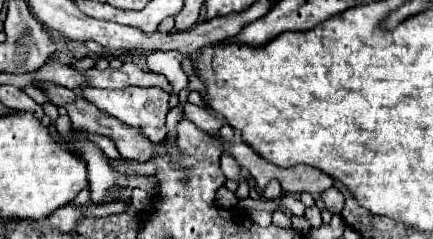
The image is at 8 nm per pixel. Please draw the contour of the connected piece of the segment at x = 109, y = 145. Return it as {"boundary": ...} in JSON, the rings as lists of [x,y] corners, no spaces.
{"boundary":[[[88,133],[88,137],[90,138],[90,142],[96,144],[108,158],[126,160],[119,154],[115,143],[110,138],[93,133]]]}

